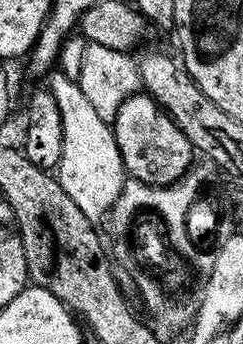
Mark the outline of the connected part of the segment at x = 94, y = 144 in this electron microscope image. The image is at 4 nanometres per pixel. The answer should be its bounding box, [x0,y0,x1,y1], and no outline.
[47,71,127,222]

